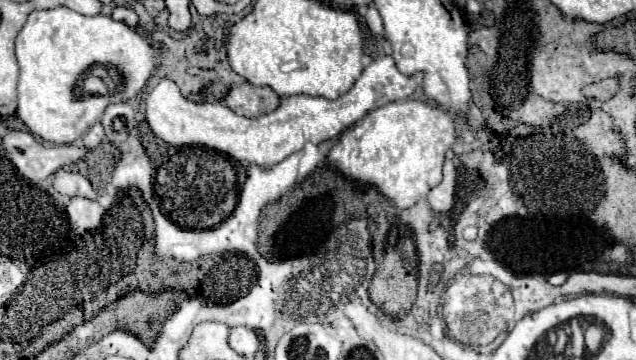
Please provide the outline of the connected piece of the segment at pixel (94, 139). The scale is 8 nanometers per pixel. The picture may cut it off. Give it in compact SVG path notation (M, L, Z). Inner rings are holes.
M95 123L85 135L83 135L83 147L85 149L95 149L99 143L101 143L101 139L103 139L103 125L101 123Z

